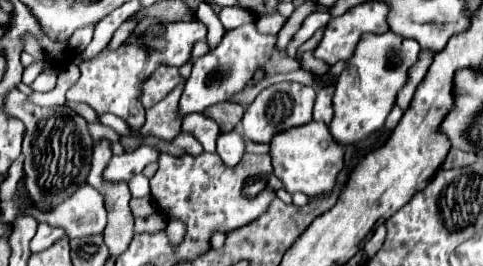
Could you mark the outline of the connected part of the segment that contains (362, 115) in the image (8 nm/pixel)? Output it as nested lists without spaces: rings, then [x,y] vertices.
[[[391,30],[385,34],[365,34],[361,38],[355,54],[351,56],[349,64],[345,66],[335,84],[333,94],[335,116],[329,124],[329,130],[337,144],[349,146],[363,142],[385,124],[385,118],[389,116],[395,104],[397,92],[407,80],[407,70],[417,62],[417,54],[419,42],[395,34]]]

